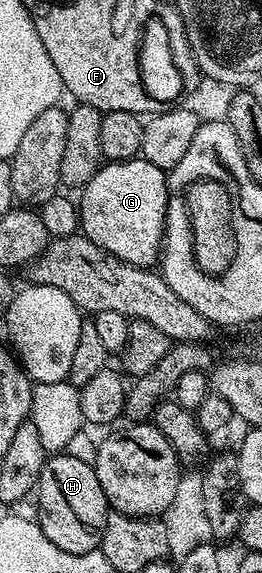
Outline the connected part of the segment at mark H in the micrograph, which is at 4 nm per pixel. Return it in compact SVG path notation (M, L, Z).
M51 453L47 457L36 487L36 521L56 548L73 554L87 554L101 547L102 533L112 511L104 496L104 488L100 488L100 480L96 480L93 465L70 453Z

